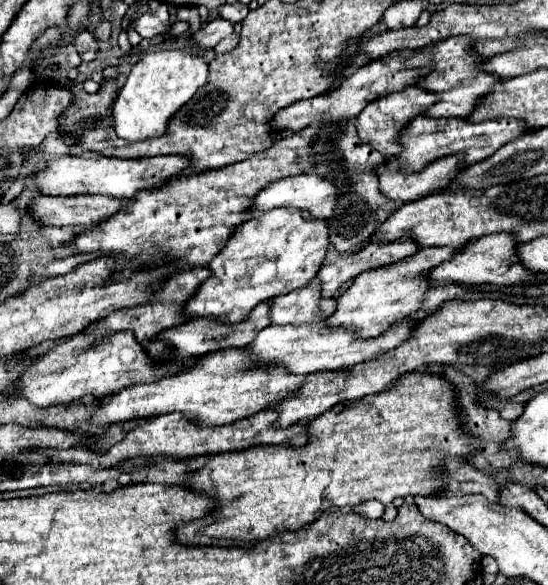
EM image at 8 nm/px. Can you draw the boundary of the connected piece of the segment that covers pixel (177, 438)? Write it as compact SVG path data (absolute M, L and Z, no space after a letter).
M265 409L249 419L235 421L231 425L217 425L217 427L205 427L199 425L193 419L187 419L181 413L169 413L169 415L157 415L147 423L137 425L131 429L123 441L113 445L107 453L95 453L85 447L73 447L67 451L55 451L51 455L51 463L87 463L93 467L115 467L117 463L125 459L137 459L137 457L151 457L151 455L203 455L203 453L225 453L225 451L243 451L255 445L305 445L307 443L307 427L303 423L295 423L287 429L275 427L277 421L277 411Z

